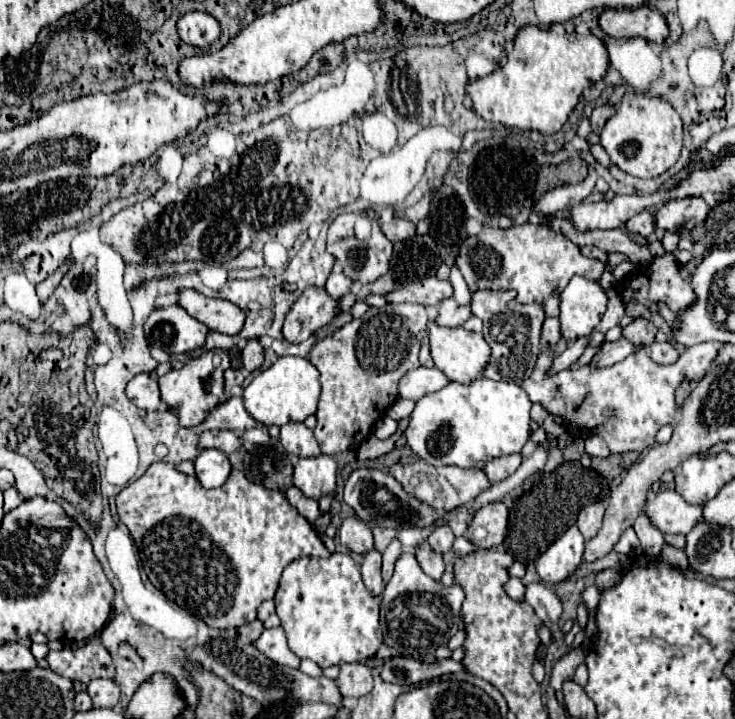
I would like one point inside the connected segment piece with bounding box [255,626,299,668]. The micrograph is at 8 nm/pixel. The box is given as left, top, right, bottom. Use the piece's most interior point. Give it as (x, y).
(272, 642)

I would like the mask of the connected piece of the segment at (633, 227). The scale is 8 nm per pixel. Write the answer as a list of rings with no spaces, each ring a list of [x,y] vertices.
[[[643,210],[643,212],[635,214],[631,220],[627,220],[625,228],[629,232],[635,232],[635,234],[641,234],[647,238],[653,232],[653,216],[647,210]]]

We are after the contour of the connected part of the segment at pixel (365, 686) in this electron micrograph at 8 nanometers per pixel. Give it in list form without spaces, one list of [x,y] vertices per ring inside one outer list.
[[[343,664],[341,672],[337,676],[337,684],[339,690],[345,698],[361,698],[367,692],[371,692],[373,688],[373,676],[371,676],[371,668],[365,664]]]

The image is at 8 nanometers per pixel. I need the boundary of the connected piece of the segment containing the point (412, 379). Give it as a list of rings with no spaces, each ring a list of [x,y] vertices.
[[[417,368],[407,372],[399,382],[399,396],[407,400],[419,400],[425,394],[439,392],[449,384],[449,378],[439,368]]]

